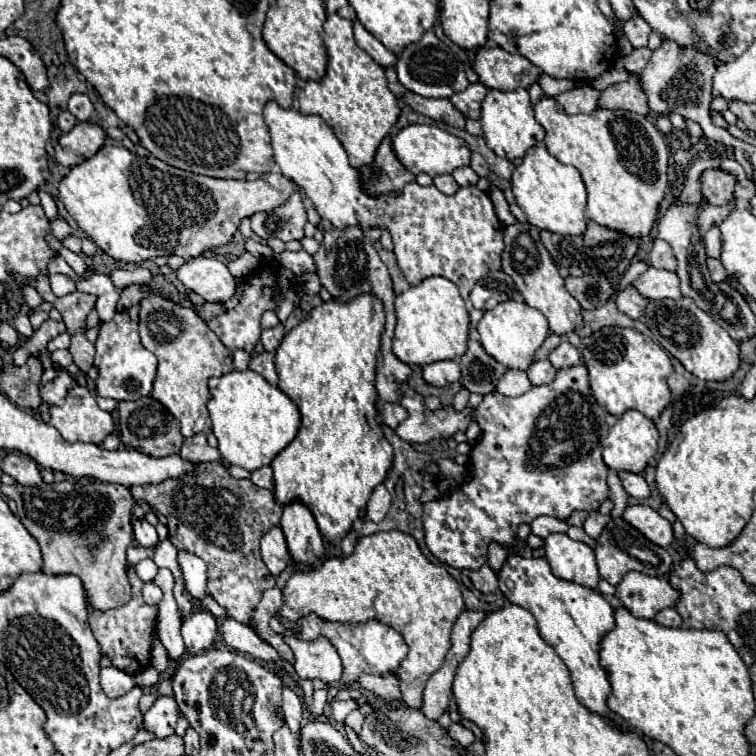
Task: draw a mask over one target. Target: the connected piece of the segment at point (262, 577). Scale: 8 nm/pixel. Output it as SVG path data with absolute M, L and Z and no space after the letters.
M203 462L203 468L199 468L199 472L183 476L183 480L163 480L163 484L143 484L131 490L137 500L145 500L149 506L165 514L169 540L177 550L195 554L207 564L207 590L227 610L227 616L249 624L249 618L261 594L275 586L275 578L259 556L261 536L273 526L279 526L283 514L279 504L273 500L273 492L255 486L251 480L233 478L219 462Z

